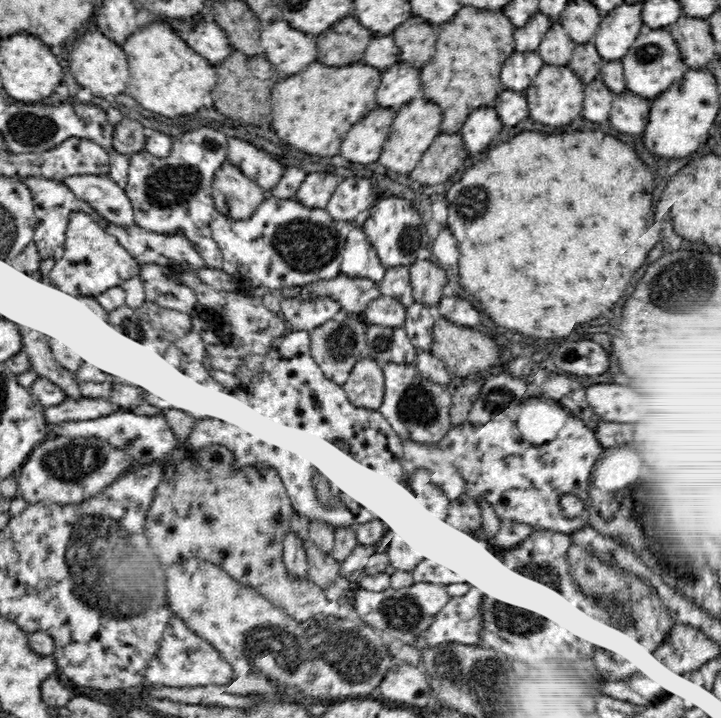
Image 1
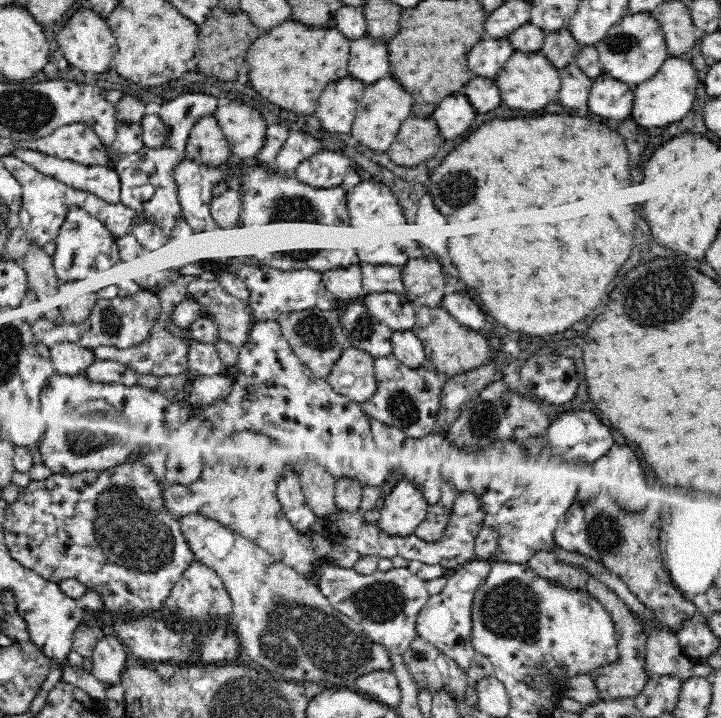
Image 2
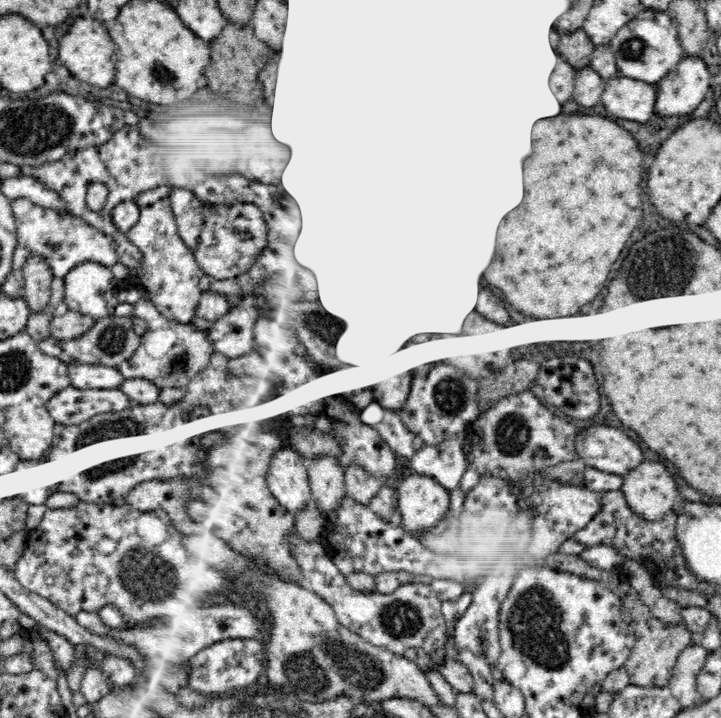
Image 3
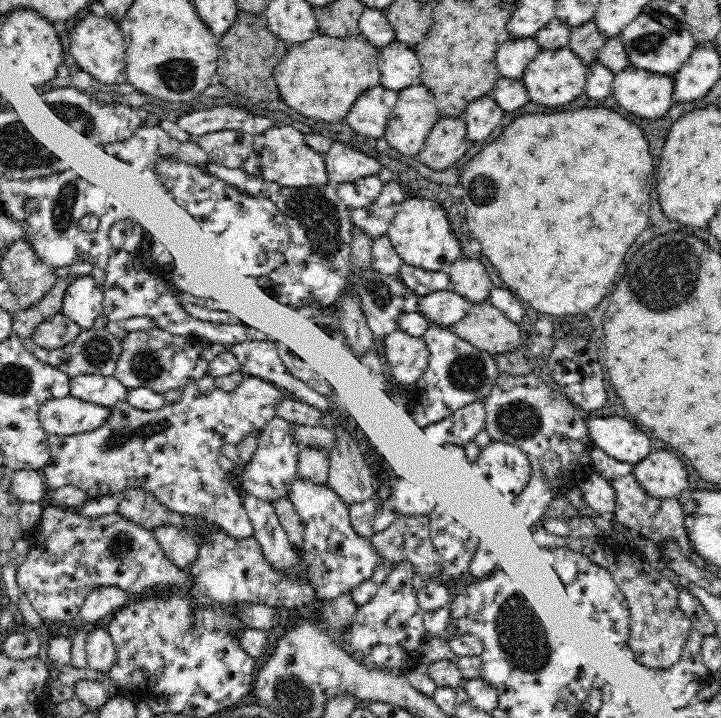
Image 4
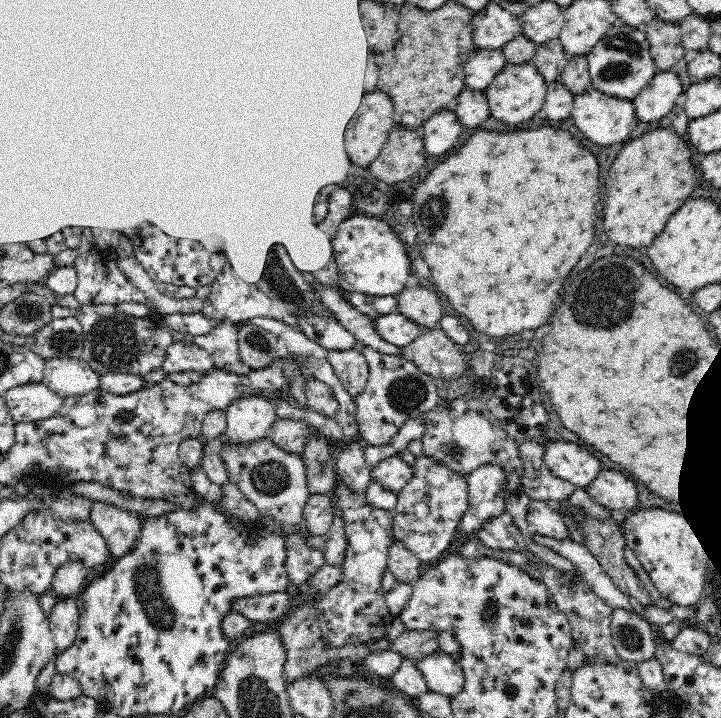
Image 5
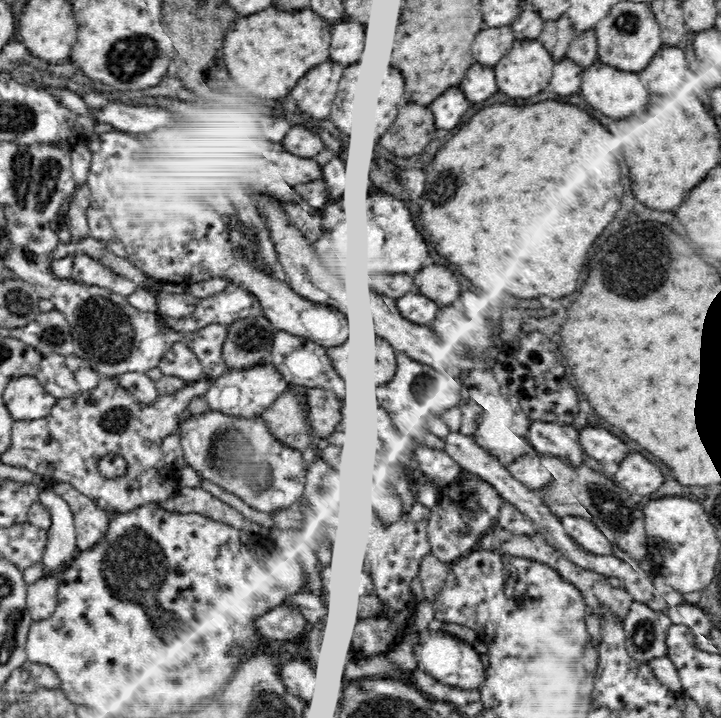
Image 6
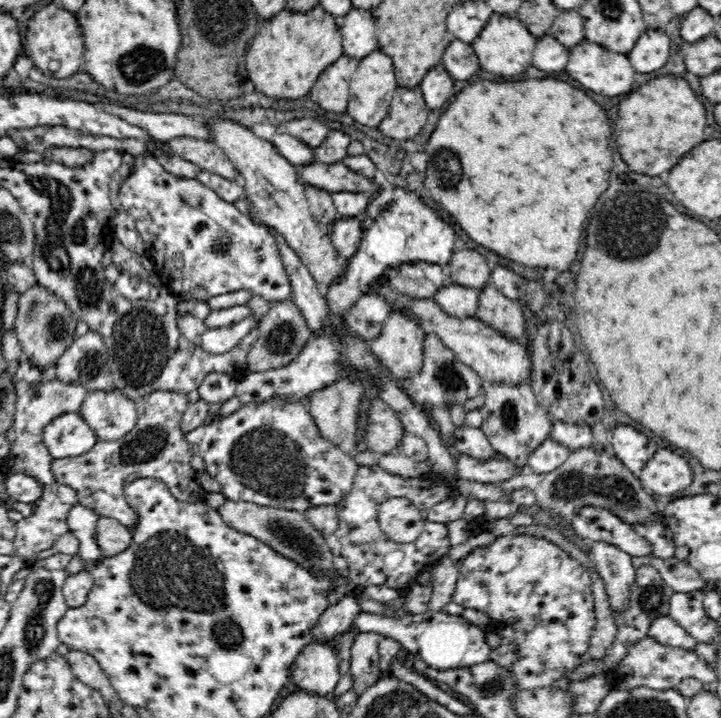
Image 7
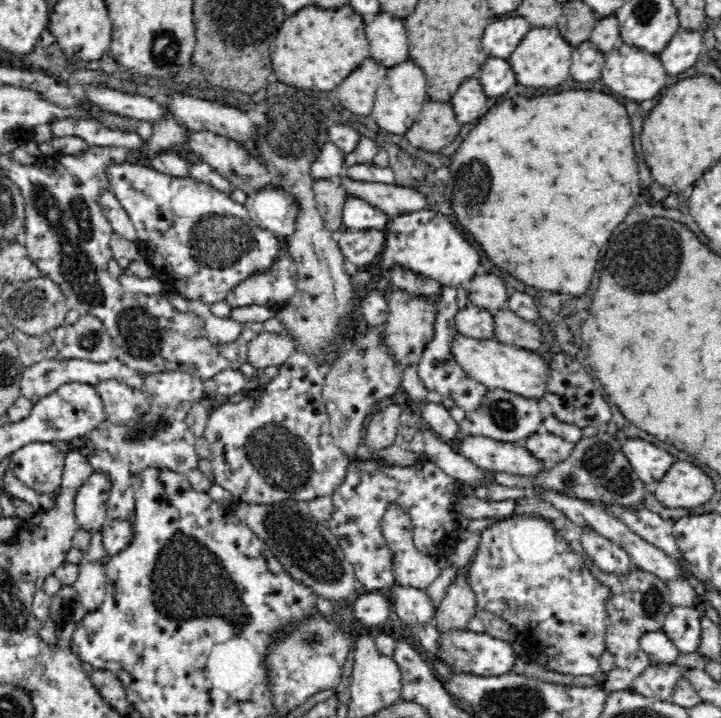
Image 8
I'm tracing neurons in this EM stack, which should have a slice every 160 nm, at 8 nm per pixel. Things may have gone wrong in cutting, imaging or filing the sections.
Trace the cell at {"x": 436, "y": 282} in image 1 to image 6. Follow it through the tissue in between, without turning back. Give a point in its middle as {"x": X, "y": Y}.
{"x": 438, "y": 283}

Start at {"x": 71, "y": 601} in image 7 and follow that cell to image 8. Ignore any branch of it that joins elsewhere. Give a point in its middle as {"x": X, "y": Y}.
{"x": 91, "y": 576}

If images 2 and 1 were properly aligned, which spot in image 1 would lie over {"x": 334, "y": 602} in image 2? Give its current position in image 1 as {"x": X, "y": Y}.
{"x": 355, "y": 620}

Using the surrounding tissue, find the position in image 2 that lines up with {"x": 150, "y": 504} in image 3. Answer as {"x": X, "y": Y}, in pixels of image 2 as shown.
{"x": 139, "y": 480}

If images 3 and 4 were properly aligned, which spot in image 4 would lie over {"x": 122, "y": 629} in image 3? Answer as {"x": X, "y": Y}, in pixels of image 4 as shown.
{"x": 111, "y": 626}

